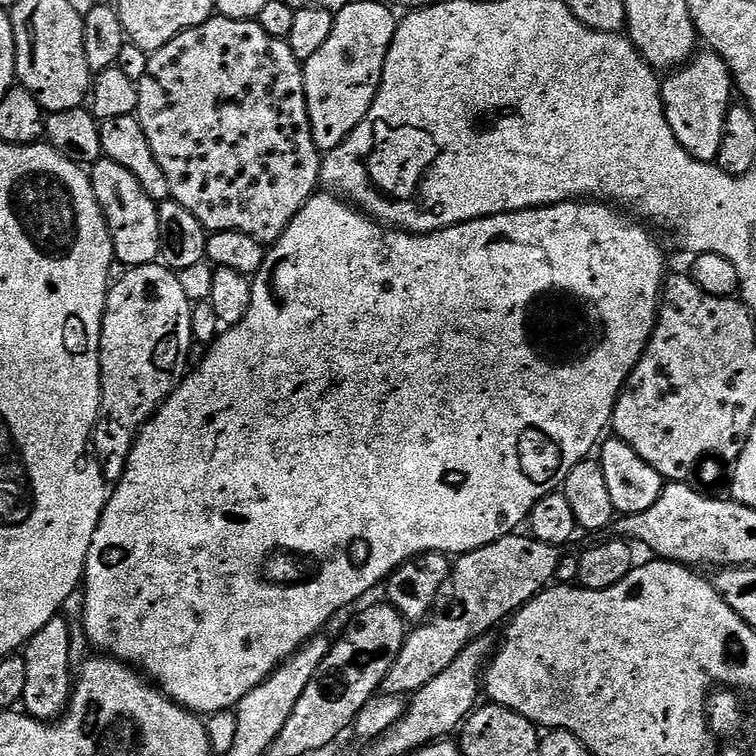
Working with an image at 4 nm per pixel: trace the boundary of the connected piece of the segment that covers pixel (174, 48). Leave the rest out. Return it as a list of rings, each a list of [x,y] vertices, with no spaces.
[[[214,14],[202,26],[194,26],[182,34],[175,36],[166,46],[151,53],[148,57],[146,72],[138,83],[138,106],[135,115],[140,121],[142,130],[150,142],[150,150],[155,167],[164,171],[168,179],[171,199],[177,200],[209,233],[244,232],[255,236],[261,242],[275,242],[290,226],[290,222],[302,210],[302,206],[310,197],[316,195],[320,184],[320,166],[322,153],[312,137],[312,127],[306,106],[306,90],[304,89],[304,69],[302,62],[294,58],[294,50],[287,39],[271,36],[256,20],[235,20]]]

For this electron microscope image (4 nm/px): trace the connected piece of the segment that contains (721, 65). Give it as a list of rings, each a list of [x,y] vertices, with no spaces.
[[[700,50],[669,76],[672,77],[663,81],[660,93],[664,99],[666,122],[670,122],[674,138],[682,142],[695,160],[715,161],[722,146],[726,114],[734,100],[734,81],[727,62],[717,52]]]

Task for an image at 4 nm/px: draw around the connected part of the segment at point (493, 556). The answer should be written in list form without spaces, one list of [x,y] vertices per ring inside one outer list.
[[[513,534],[502,538],[498,542],[494,542],[490,546],[482,546],[481,548],[476,548],[473,552],[466,552],[463,556],[459,557],[451,565],[450,568],[450,588],[452,584],[452,601],[449,602],[448,608],[444,608],[439,612],[439,610],[433,611],[431,615],[427,617],[423,622],[417,623],[416,628],[407,633],[404,638],[404,645],[402,646],[402,654],[398,654],[398,658],[394,662],[394,666],[390,670],[390,674],[386,674],[384,683],[382,685],[383,691],[387,693],[388,696],[399,696],[401,698],[407,697],[409,694],[415,694],[418,690],[422,690],[422,686],[426,686],[426,682],[432,681],[434,678],[438,678],[438,674],[442,674],[442,670],[446,670],[446,666],[450,666],[450,662],[454,662],[454,658],[458,658],[458,654],[462,654],[462,650],[466,650],[466,646],[470,642],[474,642],[479,638],[479,636],[489,635],[493,630],[491,628],[496,628],[500,623],[503,625],[505,621],[509,619],[513,614],[520,611],[520,607],[523,604],[529,604],[533,598],[535,598],[538,593],[544,591],[545,588],[549,587],[557,579],[556,571],[560,568],[560,552],[561,549],[555,544],[544,544],[538,539],[533,538],[531,535],[525,534],[525,536],[520,536],[521,534]]]

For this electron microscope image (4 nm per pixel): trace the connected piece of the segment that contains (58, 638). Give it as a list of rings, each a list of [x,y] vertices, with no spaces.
[[[58,615],[34,638],[30,638],[22,649],[22,655],[26,662],[26,690],[22,708],[27,715],[35,720],[45,722],[59,721],[64,715],[68,701],[74,687],[74,664],[72,668],[72,628],[64,621],[63,615]]]

